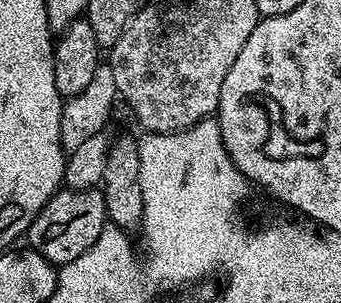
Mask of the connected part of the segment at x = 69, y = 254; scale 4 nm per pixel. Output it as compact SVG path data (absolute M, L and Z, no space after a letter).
M61 188L38 211L36 218L30 223L26 234L27 244L35 251L42 254L54 266L62 266L78 259L94 239L104 230L108 221L108 212L104 202L104 194L99 188L95 189L70 189Z

